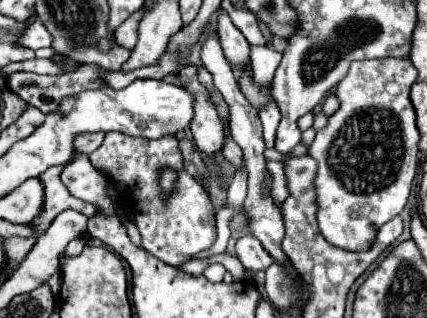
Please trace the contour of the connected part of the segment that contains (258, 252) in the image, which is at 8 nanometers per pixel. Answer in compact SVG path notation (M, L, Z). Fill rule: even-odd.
M243 235L237 245L235 245L235 251L237 251L237 257L239 261L243 263L243 267L251 273L257 273L257 271L265 271L273 259L271 255L261 247L259 239L253 237L253 235Z

